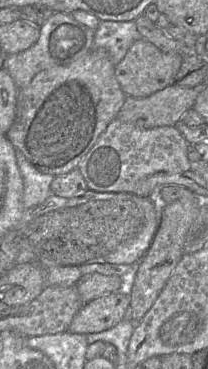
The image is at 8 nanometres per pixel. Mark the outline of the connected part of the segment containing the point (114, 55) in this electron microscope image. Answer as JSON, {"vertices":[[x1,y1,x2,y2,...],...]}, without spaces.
{"vertices":[[134,20,100,21,95,30,93,48,104,49,116,66,126,55,131,45,142,39]]}

